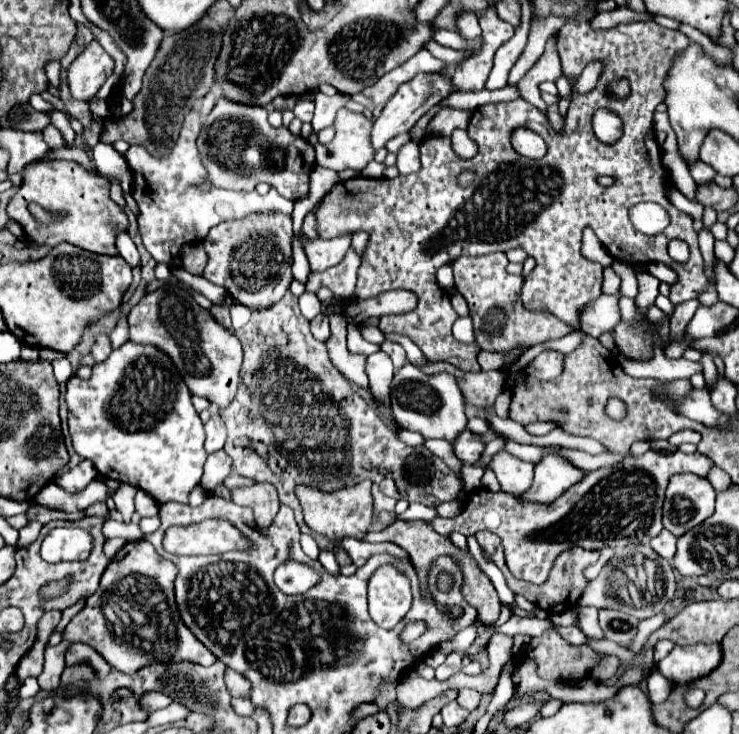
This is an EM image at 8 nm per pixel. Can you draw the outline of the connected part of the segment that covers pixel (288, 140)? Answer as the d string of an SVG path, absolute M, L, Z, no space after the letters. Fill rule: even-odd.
M224 97L218 99L196 139L200 159L208 171L204 183L200 183L200 191L210 191L212 187L254 191L258 183L268 183L292 201L308 193L308 177L316 163L314 147L306 139L294 137L286 127L270 127L266 117L264 107L238 105Z

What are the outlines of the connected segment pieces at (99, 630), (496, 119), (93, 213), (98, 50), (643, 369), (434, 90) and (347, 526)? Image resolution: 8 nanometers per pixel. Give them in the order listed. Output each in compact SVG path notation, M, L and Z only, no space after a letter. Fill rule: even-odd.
M140 539L140 541L128 541L118 553L116 557L108 563L102 579L100 579L100 587L96 589L94 595L90 595L86 599L86 607L72 617L72 621L66 625L64 633L62 633L62 643L56 647L46 647L44 653L44 671L38 675L38 685L42 691L46 693L56 693L60 687L60 659L64 659L66 647L76 641L76 643L86 643L90 645L94 651L98 651L114 669L122 671L122 673L136 673L140 667L148 667L152 663L182 663L182 661L190 661L190 663L198 663L204 667L210 667L216 657L212 657L212 653L186 629L186 625L182 623L176 603L174 603L174 577L176 577L176 565L164 557L160 557L156 553L156 549Z
M570 21L570 23L564 25L564 27L560 29L560 33L558 33L558 55L560 55L560 59L562 59L562 73L564 73L568 79L572 79L572 85L574 85L574 83L578 81L580 73L584 71L584 67L586 67L588 63L592 63L592 61L602 61L602 63L606 63L606 69L602 71L602 75L600 75L600 79L598 79L598 85L596 85L592 91L588 91L588 93L584 93L584 95L580 95L578 91L572 93L570 109L568 109L568 115L566 115L566 119L564 119L564 133L556 133L556 131L550 127L546 115L544 115L542 111L538 111L534 105L530 105L528 101L524 101L524 99L516 99L516 101L508 101L508 103L490 103L490 105L478 107L478 109L472 113L472 123L469 123L467 128L470 137L478 143L478 153L476 153L472 159L460 159L460 157L452 151L450 139L448 139L448 137L426 137L426 139L422 139L422 143L420 143L422 169L420 169L418 173L412 173L412 175L406 175L406 177L396 177L396 179L386 179L386 177L380 177L380 179L354 177L354 179L336 183L336 185L320 199L320 203L318 203L318 207L316 207L318 233L320 233L320 239L334 239L334 237L340 237L340 235L354 235L356 231L366 231L366 233L368 233L368 237L370 237L368 247L366 247L368 251L366 251L366 255L362 257L362 265L360 265L360 269L358 269L358 283L356 283L356 289L354 289L354 291L356 291L356 299L370 299L370 297L376 297L376 295L382 293L382 291L388 291L388 289L410 289L410 291L414 291L414 293L418 295L418 307L416 307L414 311L410 311L410 313L406 313L406 315L388 315L388 317L384 317L384 321L380 321L380 329L382 329L384 333L400 333L400 335L406 335L408 339L412 339L412 341L420 347L420 351L422 351L430 361L446 361L446 363L452 363L454 367L458 367L458 369L462 369L462 371L480 371L480 365L478 365L478 361L476 361L476 353L478 353L476 347L474 347L474 345L464 345L464 343L456 341L454 335L452 335L452 325L454 325L454 321L458 319L458 313L454 311L454 307L452 307L452 303L450 303L450 295L448 295L442 287L438 287L438 281L436 281L436 271L438 271L442 265L446 265L446 263L450 261L450 255L448 255L448 245L450 245L450 243L458 243L458 253L460 253L460 255L488 255L488 253L492 253L492 251L510 251L510 249L514 249L514 247L522 247L528 255L532 255L532 257L536 259L534 270L524 279L522 285L522 295L520 295L520 299L522 299L524 307L528 307L528 311L550 311L550 313L554 313L558 319L562 319L564 323L572 323L572 327L580 329L580 313L582 313L582 309L590 303L590 299L596 299L602 294L603 282L603 267L599 263L588 261L588 259L582 255L582 251L580 251L582 229L584 229L586 225L590 225L590 227L596 231L596 235L600 237L600 241L604 243L604 247L606 247L616 259L620 259L620 261L624 261L624 263L636 265L636 263L660 261L660 263L670 265L670 269L678 275L678 281L670 287L670 294L668 296L674 305L680 303L680 301L686 301L686 299L694 299L694 297L698 297L702 291L706 291L708 279L706 279L706 275L704 275L704 259L702 259L702 253L700 253L700 249L698 249L698 231L696 231L694 225L692 225L692 217L686 215L686 213L682 213L682 211L678 211L678 209L668 201L668 195L666 195L666 177L668 177L668 173L666 173L666 169L662 167L662 161L660 161L660 147L658 147L658 143L656 143L653 127L653 115L654 111L656 111L656 105L664 101L664 79L666 79L666 75L668 75L668 67L672 67L672 57L676 57L678 51L684 51L684 47L688 47L688 43L690 43L690 39L688 39L684 33L664 29L664 27L660 27L658 23L654 23L654 21L650 21L650 23L618 25L618 27L612 27L612 29L608 29L608 31L594 31L594 29L590 29L590 23L588 23L588 21L580 21L580 23L578 23L578 21ZM618 77L626 77L626 79L630 81L630 87L632 87L630 97L624 99L624 101L616 101L616 99L606 97L606 85L608 85L610 81L614 81L614 79L618 79ZM602 107L614 111L616 115L620 115L622 125L624 125L622 137L620 137L616 143L612 143L612 145L600 143L600 141L596 139L594 131L592 131L592 115L594 115L596 109L602 109ZM516 127L528 127L528 129L536 131L536 133L546 141L546 145L550 147L550 151L546 153L546 157L542 157L542 159L538 159L538 161L532 161L532 159L520 157L516 151L512 151L512 147L510 147L510 133L512 133L512 129L516 129ZM462 169L474 169L474 171L476 171L476 181L474 181L468 189L462 189L462 187L456 183L456 175L458 175L458 171L462 171ZM602 175L612 175L612 177L616 177L616 183L614 183L612 187L600 185L600 183L598 183L598 177L602 177ZM642 201L654 201L654 203L662 205L662 207L668 211L668 215L670 215L670 225L668 225L668 231L662 231L662 237L650 237L650 235L644 235L644 233L640 233L640 231L634 229L634 225L632 225L632 221L630 221L630 217L628 217L628 211L630 211L630 207L634 207L636 203L642 203ZM674 237L680 237L680 239L684 239L684 241L690 245L690 253L692 253L692 255L690 255L688 263L676 263L676 261L670 259L666 247L668 247L668 243L670 243Z
M66 159L34 161L24 169L22 177L24 177L22 185L18 193L10 199L6 211L10 219L22 225L29 241L38 243L38 246L50 245L50 247L55 247L62 242L72 243L92 253L118 255L114 245L116 227L126 229L128 219L124 209L110 199L110 183L106 179L88 173L78 163ZM32 201L44 207L50 215L54 215L54 219L44 225L32 219L28 211L28 203Z
M92 41L68 67L68 87L74 99L90 99L112 73L114 61L98 41Z
M658 353L654 359L646 363L626 359L620 365L624 373L632 377L656 377L660 381L690 379L694 373L702 373L702 363L694 363L688 359L666 359L662 353Z
M428 73L428 75L416 75L412 81L404 83L396 95L386 103L384 111L380 113L380 117L374 121L372 125L372 137L370 137L370 143L372 143L372 149L378 151L382 147L386 147L386 143L396 137L398 133L408 133L416 121L426 113L430 111L434 105L438 105L444 97L448 97L452 91L456 91L452 87L452 79L450 77L444 77L444 75L438 75L438 73Z
M368 481L358 483L356 487L342 487L340 491L316 491L316 487L296 487L296 495L298 501L302 505L302 513L304 513L304 521L306 525L320 533L326 535L332 543L334 543L334 555L338 565L350 565L352 559L350 555L342 549L342 539L344 537L356 537L356 539L364 539L364 535L368 535L370 525L374 521L374 499L370 493L370 485Z

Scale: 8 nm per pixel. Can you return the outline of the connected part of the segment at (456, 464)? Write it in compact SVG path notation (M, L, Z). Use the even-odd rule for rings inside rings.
M428 439L428 441L424 443L424 447L432 449L434 455L438 455L438 457L458 475L458 479L462 477L462 463L452 455L452 445L450 445L448 441L442 441L442 439Z

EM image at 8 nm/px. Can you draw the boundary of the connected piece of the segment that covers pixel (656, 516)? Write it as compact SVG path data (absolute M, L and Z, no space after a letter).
M648 451L640 457L628 457L618 465L590 471L580 483L570 487L554 503L528 503L520 497L504 491L492 493L484 487L468 493L462 513L452 519L436 517L428 525L450 539L454 531L462 535L474 535L480 529L488 529L502 539L504 559L516 579L528 583L544 583L556 557L570 549L602 549L602 547L626 547L628 543L648 543L662 531L662 501L670 475L696 473L708 475L712 461L700 453L660 453Z

